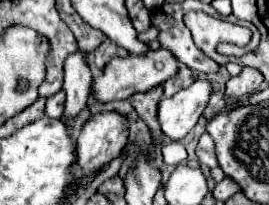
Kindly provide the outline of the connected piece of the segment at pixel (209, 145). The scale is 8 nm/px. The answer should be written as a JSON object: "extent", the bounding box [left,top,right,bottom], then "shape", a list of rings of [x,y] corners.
{"extent":[196,133,218,167],"shape":[[[204,133],[198,141],[198,147],[196,147],[196,155],[198,155],[198,161],[204,163],[206,167],[216,167],[218,161],[216,161],[216,155],[214,155],[214,141],[208,133]]]}

